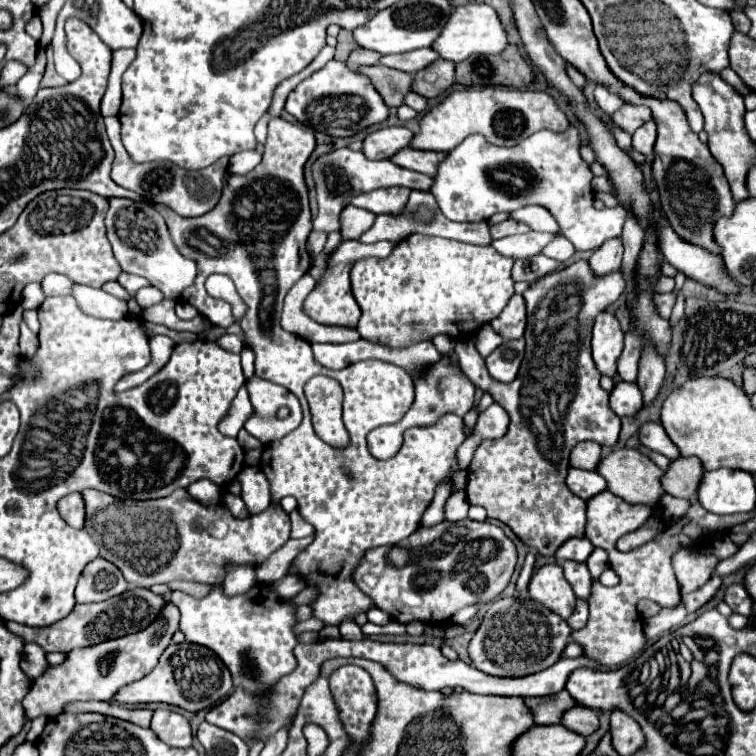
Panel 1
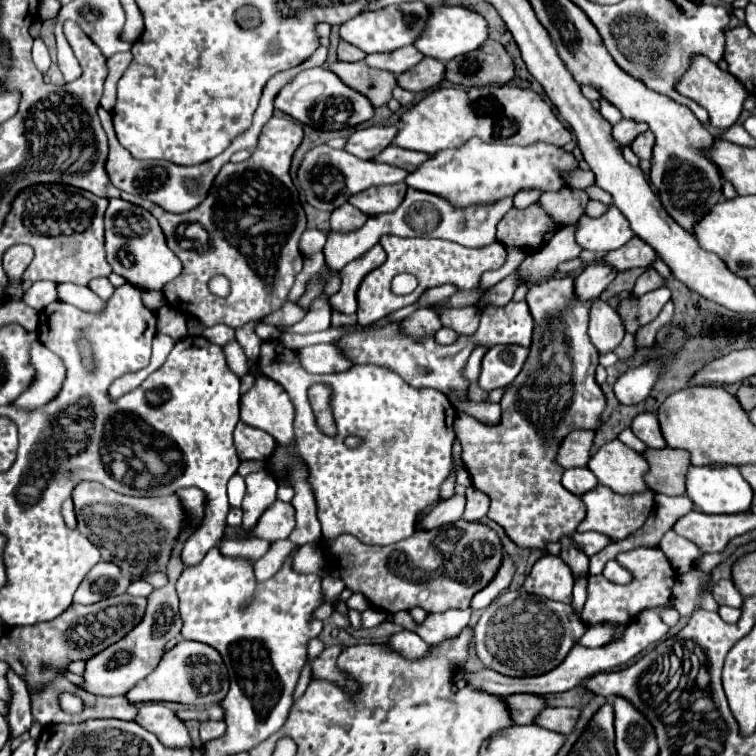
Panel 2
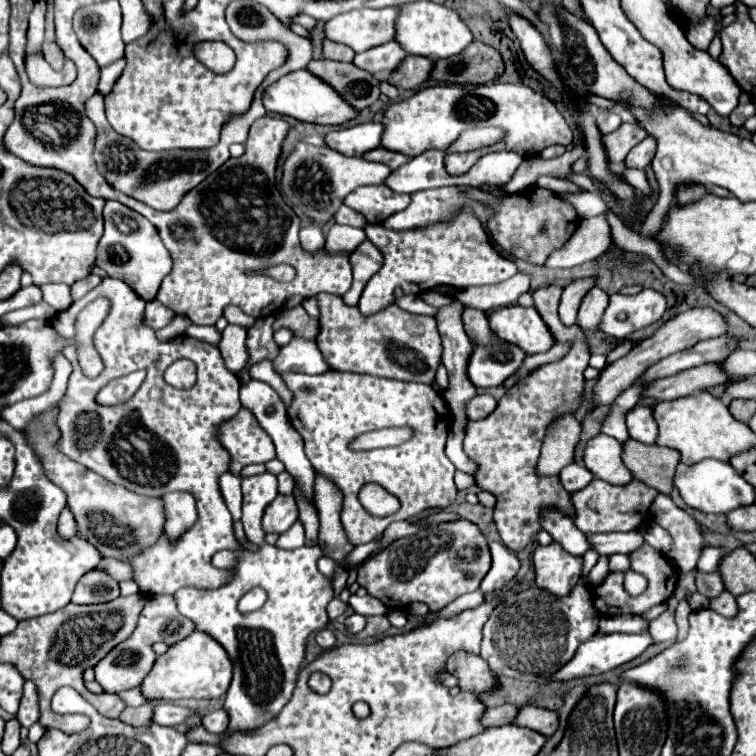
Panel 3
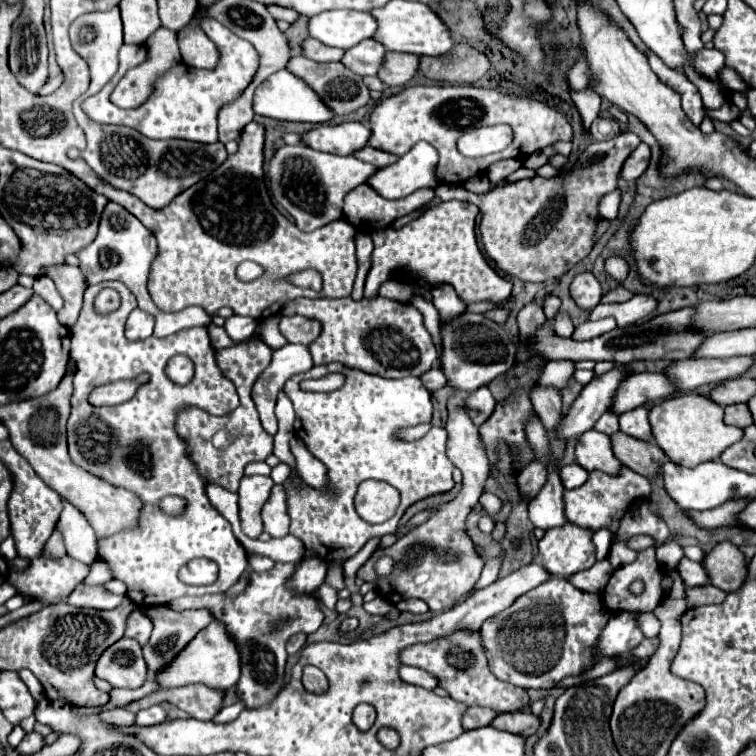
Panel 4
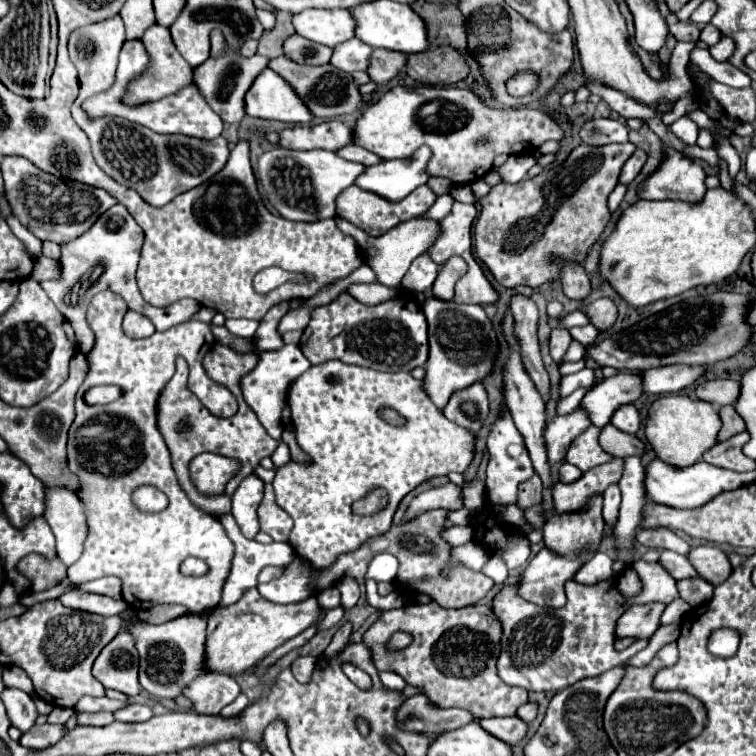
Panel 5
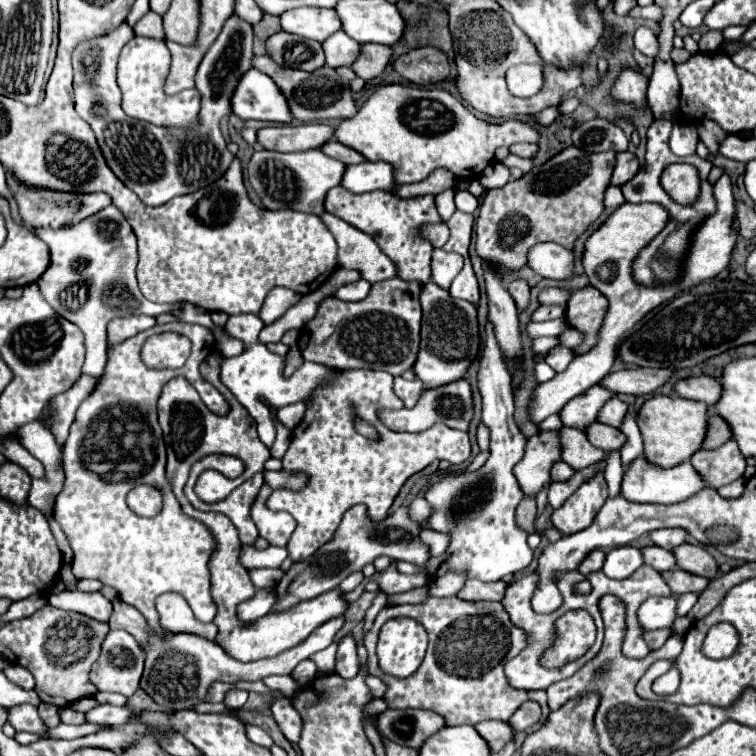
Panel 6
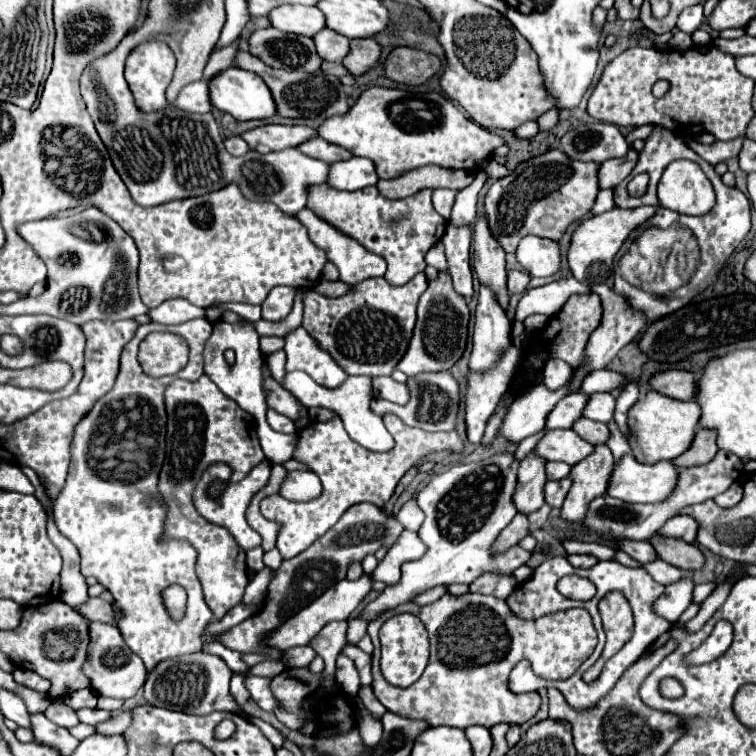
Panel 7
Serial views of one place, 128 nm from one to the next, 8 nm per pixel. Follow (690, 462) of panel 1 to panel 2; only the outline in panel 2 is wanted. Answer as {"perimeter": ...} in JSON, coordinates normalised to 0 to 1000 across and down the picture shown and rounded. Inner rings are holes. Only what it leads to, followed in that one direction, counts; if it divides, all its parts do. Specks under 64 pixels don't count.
{"perimeter":[[[878,593],[878,595],[854,595],[852,606],[860,614],[857,627],[852,630],[854,640],[873,653],[899,656],[905,653],[905,630],[913,619],[913,603],[905,595]]]}

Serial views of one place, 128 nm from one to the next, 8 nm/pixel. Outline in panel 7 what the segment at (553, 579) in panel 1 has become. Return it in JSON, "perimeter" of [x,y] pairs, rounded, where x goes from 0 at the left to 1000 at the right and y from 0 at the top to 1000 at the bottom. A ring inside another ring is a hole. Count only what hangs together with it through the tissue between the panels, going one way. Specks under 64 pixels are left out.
{"perimeter":[[[788,590],[778,606],[757,616],[757,646],[746,661],[741,685],[757,693],[767,693],[767,688],[772,688],[772,677],[778,677],[778,667],[788,656],[802,653],[804,630],[810,630],[810,619],[812,608],[804,590]]]}

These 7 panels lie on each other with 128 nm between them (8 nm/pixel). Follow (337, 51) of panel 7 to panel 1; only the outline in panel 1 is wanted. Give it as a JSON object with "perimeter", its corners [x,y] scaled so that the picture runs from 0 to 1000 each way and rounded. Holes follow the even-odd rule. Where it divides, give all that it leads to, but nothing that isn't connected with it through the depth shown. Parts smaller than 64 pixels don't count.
{"perimeter":[[[556,63],[550,69],[534,69],[534,71],[516,71],[516,74],[505,74],[503,85],[513,87],[513,90],[524,90],[540,98],[550,98],[553,93],[563,90],[566,85],[571,85],[574,79],[579,79],[582,74],[571,66],[571,63]]]}

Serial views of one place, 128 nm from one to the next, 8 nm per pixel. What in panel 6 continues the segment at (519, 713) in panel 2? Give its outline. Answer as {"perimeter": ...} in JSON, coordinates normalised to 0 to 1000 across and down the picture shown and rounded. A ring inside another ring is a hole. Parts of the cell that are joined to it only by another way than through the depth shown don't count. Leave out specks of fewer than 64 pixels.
{"perimeter":[[[513,937],[503,944],[500,958],[503,968],[513,979],[542,989],[556,989],[556,984],[561,984],[566,974],[577,971],[582,963],[590,960],[590,952],[582,944],[566,939]]]}

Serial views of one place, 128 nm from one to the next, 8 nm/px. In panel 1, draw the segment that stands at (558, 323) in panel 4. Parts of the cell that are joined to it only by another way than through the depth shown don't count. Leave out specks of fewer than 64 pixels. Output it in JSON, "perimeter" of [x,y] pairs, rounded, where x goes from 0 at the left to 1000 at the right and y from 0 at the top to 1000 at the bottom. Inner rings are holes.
{"perimeter":[[[802,317],[783,339],[780,339],[780,352],[788,365],[802,365],[812,357],[820,357],[823,347],[823,317]]]}

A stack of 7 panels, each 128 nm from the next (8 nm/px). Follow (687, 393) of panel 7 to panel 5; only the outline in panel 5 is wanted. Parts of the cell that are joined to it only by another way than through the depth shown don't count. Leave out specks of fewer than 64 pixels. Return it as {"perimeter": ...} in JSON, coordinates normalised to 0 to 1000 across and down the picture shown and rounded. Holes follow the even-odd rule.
{"perimeter":[[[939,503],[934,508],[926,508],[918,516],[918,521],[931,532],[960,537],[960,534],[974,534],[979,524],[979,511],[974,511],[971,503]]]}

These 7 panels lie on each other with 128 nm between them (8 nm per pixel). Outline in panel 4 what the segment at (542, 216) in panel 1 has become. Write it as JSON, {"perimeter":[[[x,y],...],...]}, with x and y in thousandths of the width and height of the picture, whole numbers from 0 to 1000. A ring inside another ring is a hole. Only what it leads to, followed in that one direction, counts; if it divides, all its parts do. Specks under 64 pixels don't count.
{"perimeter":[[[812,251],[812,254],[804,254],[794,262],[794,286],[796,288],[804,288],[804,291],[812,291],[817,286],[817,272],[820,272],[820,251]]]}

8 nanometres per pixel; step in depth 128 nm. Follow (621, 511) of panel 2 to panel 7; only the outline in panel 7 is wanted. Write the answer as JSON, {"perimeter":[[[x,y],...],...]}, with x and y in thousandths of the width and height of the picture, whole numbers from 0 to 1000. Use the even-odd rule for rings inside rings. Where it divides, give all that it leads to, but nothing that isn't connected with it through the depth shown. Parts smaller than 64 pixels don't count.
{"perimeter":[[[746,632],[746,635],[735,635],[735,638],[725,638],[720,651],[722,651],[722,664],[730,669],[730,672],[743,672],[743,664],[751,653],[757,643],[757,635],[754,632]]]}

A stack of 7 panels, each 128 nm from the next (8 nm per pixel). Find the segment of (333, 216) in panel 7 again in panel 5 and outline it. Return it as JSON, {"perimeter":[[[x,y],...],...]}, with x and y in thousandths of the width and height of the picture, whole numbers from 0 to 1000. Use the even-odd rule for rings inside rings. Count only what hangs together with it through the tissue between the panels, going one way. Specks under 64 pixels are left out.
{"perimeter":[[[463,246],[463,249],[458,249],[458,251],[447,259],[444,272],[447,272],[447,286],[452,286],[455,291],[460,291],[460,294],[466,294],[468,299],[479,302],[479,304],[481,304],[484,310],[489,310],[489,312],[503,312],[503,310],[508,310],[511,304],[521,302],[524,296],[537,294],[537,291],[545,291],[545,288],[556,286],[558,280],[563,280],[563,278],[574,270],[574,265],[577,265],[577,257],[574,257],[566,246],[550,249],[545,257],[540,257],[540,259],[537,259],[534,265],[529,265],[529,267],[513,267],[513,265],[497,259],[495,254],[484,254],[484,251],[476,251],[474,246]],[[558,336],[548,344],[548,349],[542,352],[542,357],[537,360],[537,365],[532,368],[532,378],[545,384],[545,386],[563,386],[571,381],[574,370],[579,365],[579,354],[571,347],[569,339]]]}

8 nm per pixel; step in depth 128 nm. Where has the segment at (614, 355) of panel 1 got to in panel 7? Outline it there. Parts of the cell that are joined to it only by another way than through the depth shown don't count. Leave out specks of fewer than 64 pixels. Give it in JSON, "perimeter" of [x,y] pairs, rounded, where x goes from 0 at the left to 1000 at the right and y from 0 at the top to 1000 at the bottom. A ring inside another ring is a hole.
{"perimeter":[[[696,312],[683,331],[683,341],[701,365],[733,365],[741,357],[741,325],[722,315]]]}

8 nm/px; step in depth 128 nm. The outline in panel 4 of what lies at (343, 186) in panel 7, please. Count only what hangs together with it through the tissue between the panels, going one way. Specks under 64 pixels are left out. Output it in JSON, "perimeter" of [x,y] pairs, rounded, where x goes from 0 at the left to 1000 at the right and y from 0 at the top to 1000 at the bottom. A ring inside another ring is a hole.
{"perimeter":[[[553,188],[526,214],[503,222],[487,243],[508,262],[526,265],[553,249],[577,249],[585,238],[577,233],[579,201],[566,188]]]}

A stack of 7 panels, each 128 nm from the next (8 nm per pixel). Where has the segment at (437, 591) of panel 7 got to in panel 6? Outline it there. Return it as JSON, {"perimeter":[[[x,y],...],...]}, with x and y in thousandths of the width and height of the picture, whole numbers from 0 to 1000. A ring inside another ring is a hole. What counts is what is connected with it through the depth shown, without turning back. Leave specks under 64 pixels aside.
{"perimeter":[[[548,778],[542,783],[513,788],[513,796],[519,796],[519,799],[553,799],[553,796],[561,796],[563,788],[566,788],[566,778]],[[440,849],[431,858],[415,864],[410,872],[418,878],[421,889],[443,889],[443,866],[447,858],[447,849]]]}

